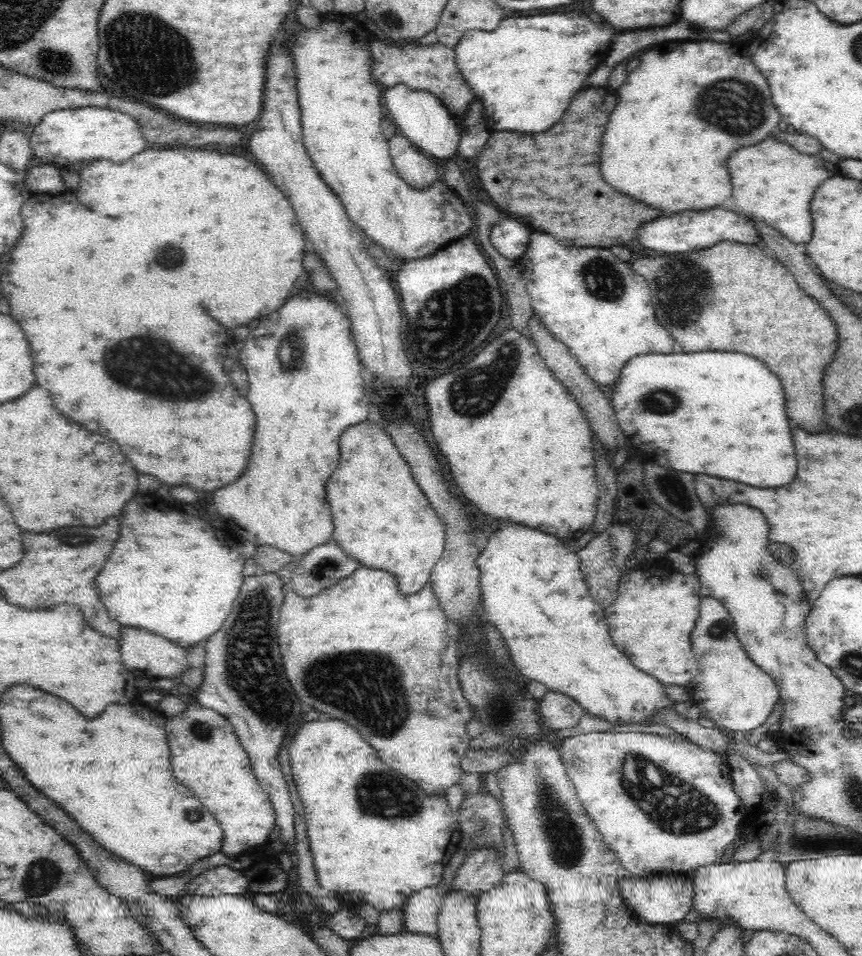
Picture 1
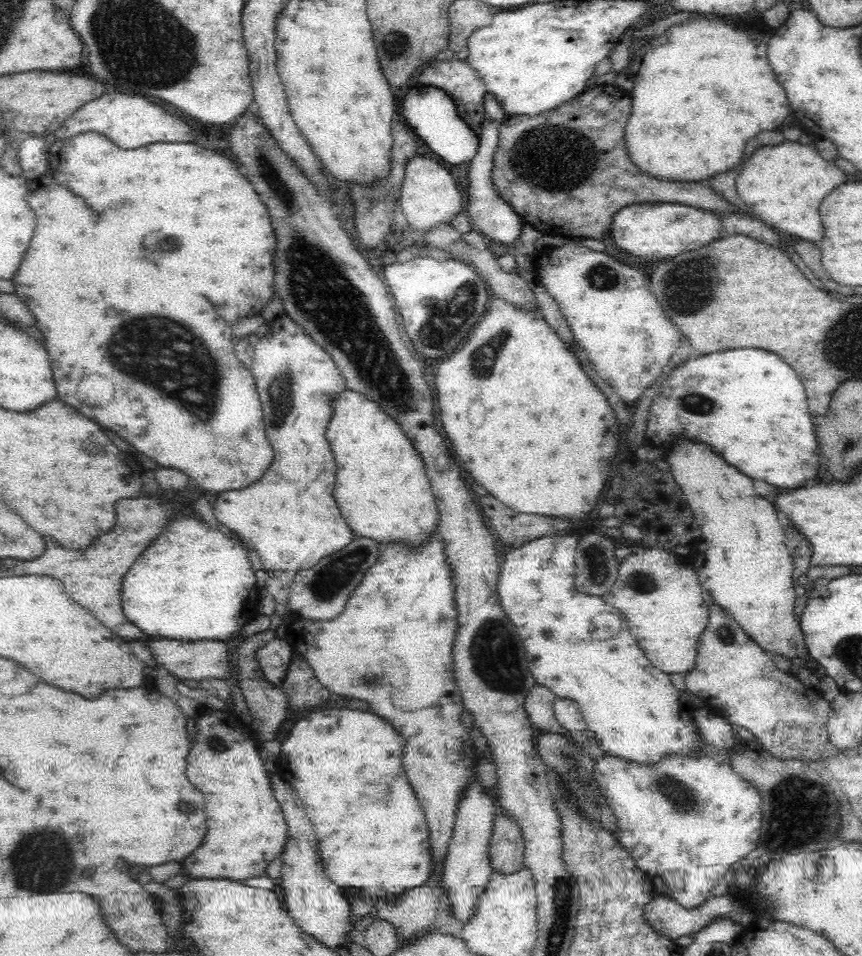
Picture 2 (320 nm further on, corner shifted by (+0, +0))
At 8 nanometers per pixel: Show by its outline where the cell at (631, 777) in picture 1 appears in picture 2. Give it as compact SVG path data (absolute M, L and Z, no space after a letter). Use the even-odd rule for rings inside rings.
M598 754L594 778L596 778L596 784L600 787L602 795L605 796L605 801L608 803L608 806L612 808L615 817L617 818L617 827L619 828L619 831L617 832L618 843L630 854L630 857L634 860L634 863L636 863L636 866L640 870L648 873L658 873L660 878L662 878L662 882L664 882L664 886L666 886L667 896L677 900L677 903L684 908L692 909L700 906L712 896L711 892L713 891L716 882L724 877L724 873L728 872L728 869L748 857L748 854L751 854L752 850L756 851L763 817L761 795L756 791L756 788L753 785L745 782L739 774L736 774L735 770L732 770L726 754L704 754L700 756L700 758L670 756L670 758L664 758L655 765L640 765L638 763L625 761L622 758Z

